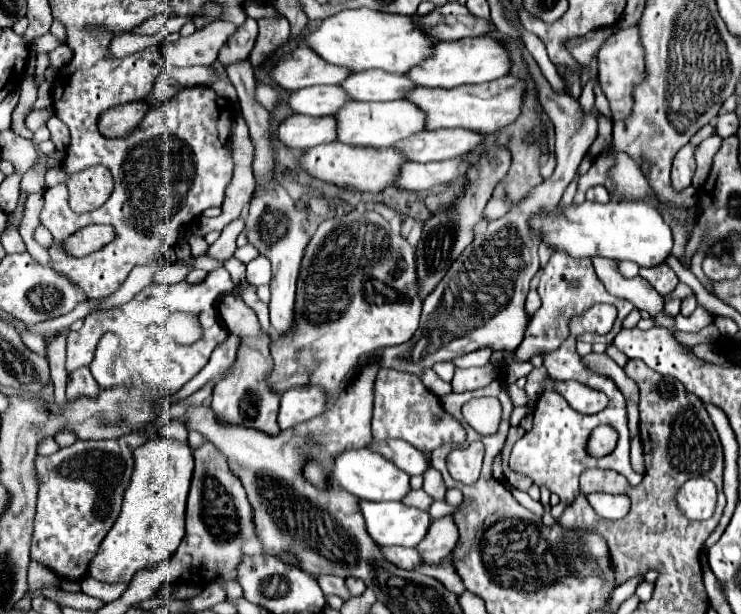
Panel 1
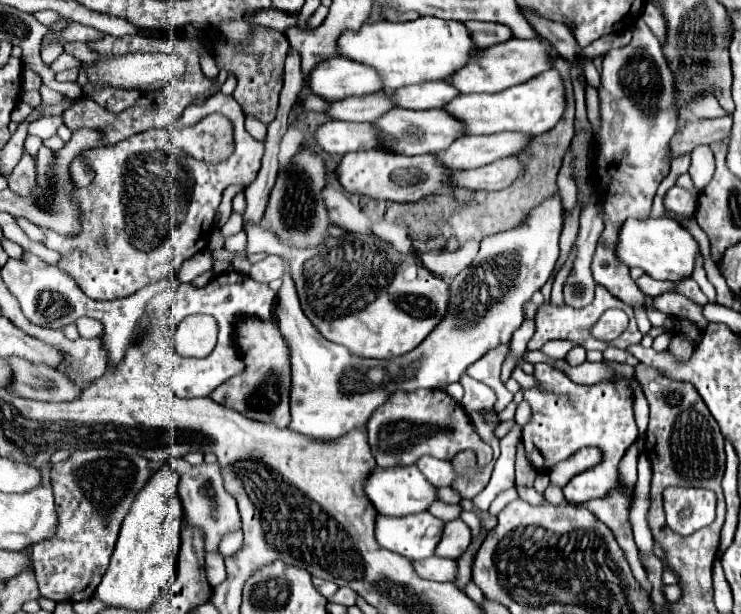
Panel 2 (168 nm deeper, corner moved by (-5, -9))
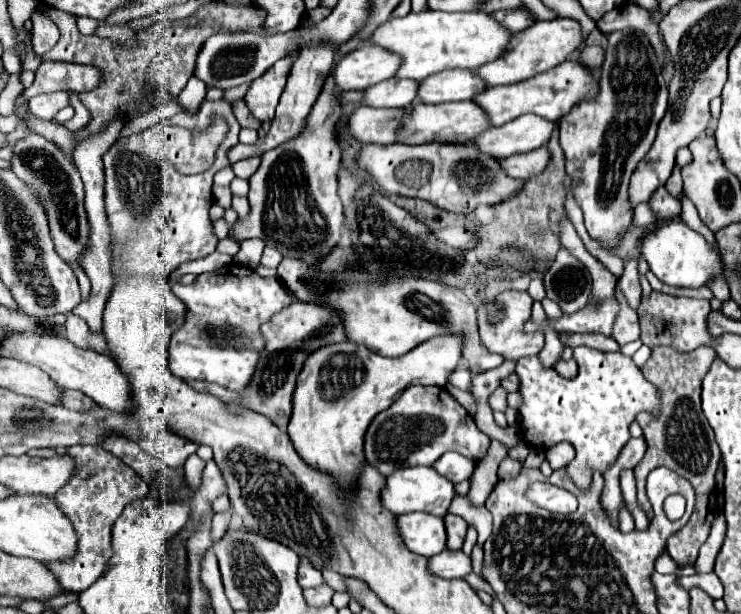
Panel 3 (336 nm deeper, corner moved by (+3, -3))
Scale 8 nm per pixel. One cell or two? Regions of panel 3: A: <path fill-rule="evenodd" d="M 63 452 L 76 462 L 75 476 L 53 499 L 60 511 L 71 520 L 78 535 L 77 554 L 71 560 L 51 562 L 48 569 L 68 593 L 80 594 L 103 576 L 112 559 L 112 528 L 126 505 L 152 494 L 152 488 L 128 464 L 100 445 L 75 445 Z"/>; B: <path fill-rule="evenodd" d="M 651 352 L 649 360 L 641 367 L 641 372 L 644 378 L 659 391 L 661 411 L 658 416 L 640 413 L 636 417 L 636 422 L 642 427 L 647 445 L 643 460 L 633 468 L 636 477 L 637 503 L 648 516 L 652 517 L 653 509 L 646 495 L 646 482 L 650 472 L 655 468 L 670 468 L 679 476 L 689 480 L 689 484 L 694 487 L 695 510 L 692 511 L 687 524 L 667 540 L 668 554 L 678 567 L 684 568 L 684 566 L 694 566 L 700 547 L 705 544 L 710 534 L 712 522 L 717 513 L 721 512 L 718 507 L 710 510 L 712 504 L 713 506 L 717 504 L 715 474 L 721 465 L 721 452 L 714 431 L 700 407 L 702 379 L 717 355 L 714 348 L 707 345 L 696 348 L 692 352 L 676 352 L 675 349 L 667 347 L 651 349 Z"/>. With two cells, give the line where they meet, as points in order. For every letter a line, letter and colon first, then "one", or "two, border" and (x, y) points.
A: one
B: one

